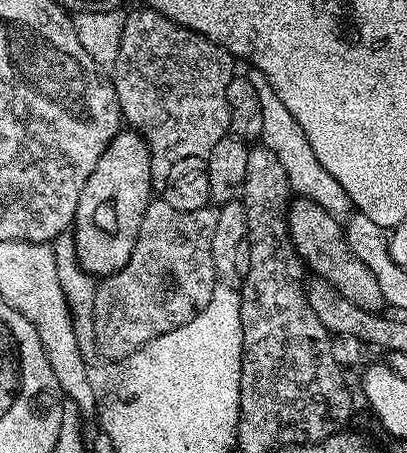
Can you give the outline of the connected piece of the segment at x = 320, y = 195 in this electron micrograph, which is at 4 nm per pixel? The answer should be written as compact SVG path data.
M265 80L255 81L254 87L256 96L260 96L260 117L264 119L261 145L267 146L276 160L280 160L291 191L299 198L311 198L335 216L349 215L352 210L350 197L343 192L340 184L336 184L336 180L332 180L332 172L328 172L328 168L324 168L324 164L316 160L312 144L308 144L308 136L304 136L300 124L292 120L292 112L288 112L288 108L280 104L280 96L276 96L274 89Z

